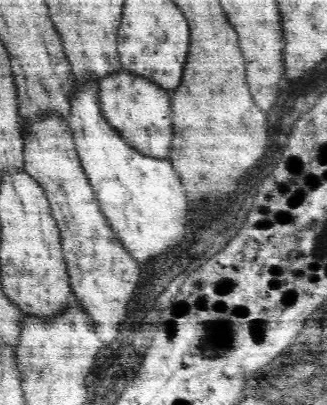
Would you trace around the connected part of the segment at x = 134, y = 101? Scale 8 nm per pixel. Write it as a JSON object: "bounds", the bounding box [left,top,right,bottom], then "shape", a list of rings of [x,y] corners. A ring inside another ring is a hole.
{"bounds":[98,68,174,159],"shape":[[[124,68],[110,72],[99,81],[98,103],[104,118],[116,131],[126,145],[136,148],[146,156],[166,159],[170,156],[170,147],[174,132],[172,131],[172,102],[170,91],[158,84],[134,74]]]}

